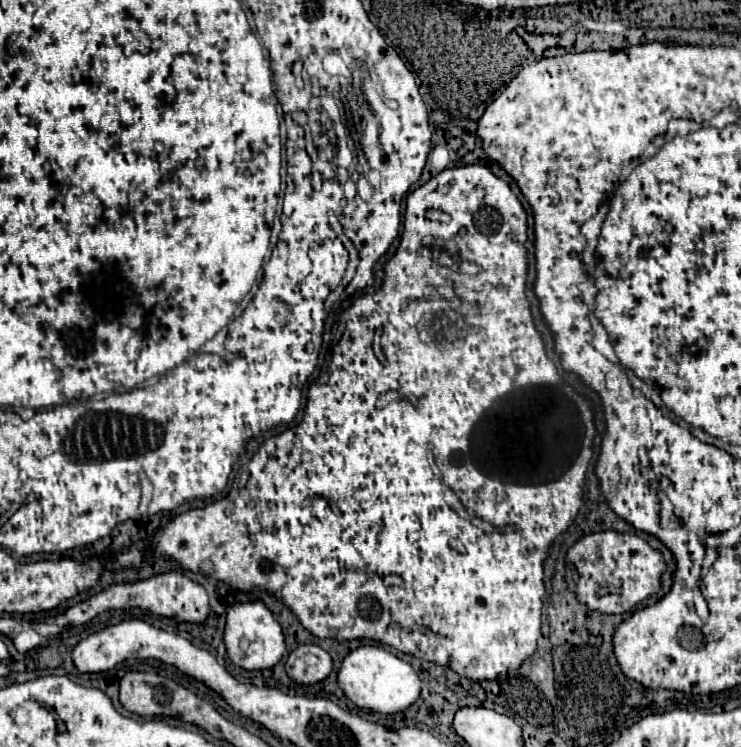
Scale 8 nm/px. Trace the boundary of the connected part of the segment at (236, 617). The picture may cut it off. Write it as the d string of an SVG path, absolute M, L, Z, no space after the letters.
M261 601L231 605L231 609L227 613L227 625L225 625L223 641L227 647L229 659L247 671L271 669L281 661L281 657L285 653L283 631L279 627L279 623L273 619L271 611Z

